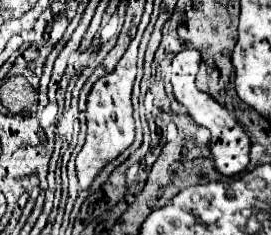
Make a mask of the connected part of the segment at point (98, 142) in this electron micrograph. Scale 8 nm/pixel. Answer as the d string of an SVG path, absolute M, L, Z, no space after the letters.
M135 37L129 45L129 51L125 51L123 59L117 63L115 71L111 75L101 77L87 99L87 139L83 149L77 155L77 177L79 187L85 191L93 183L93 179L101 173L101 169L117 159L133 141L135 141L135 121L133 121L133 105L131 105L131 91L137 67L133 67L133 59L137 59L137 45L139 39Z

